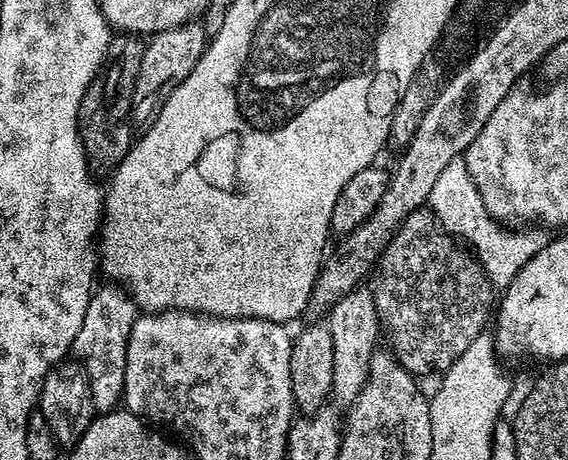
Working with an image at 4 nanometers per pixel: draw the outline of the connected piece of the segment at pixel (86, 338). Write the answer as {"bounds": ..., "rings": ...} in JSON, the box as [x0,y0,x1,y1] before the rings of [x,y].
{"bounds":[72,285,140,413],"rings":[[[121,285],[99,286],[88,301],[88,313],[84,313],[84,325],[76,333],[72,348],[90,378],[90,400],[98,413],[115,410],[122,403],[124,373],[126,372],[126,342],[132,333],[134,320],[140,311],[135,307],[129,291]]]}

